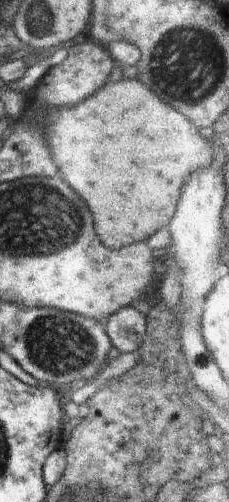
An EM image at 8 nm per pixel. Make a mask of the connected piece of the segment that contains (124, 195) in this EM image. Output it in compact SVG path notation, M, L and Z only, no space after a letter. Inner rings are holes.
M138 80L110 82L102 86L94 96L88 96L78 104L70 104L66 108L58 108L52 118L54 120L50 124L48 136L54 162L58 164L62 178L90 208L96 236L106 248L118 250L130 242L142 242L150 234L166 226L176 210L186 178L212 162L212 154L202 154L208 152L208 146L198 136L198 130L180 112L158 100L158 96ZM104 120L108 120L110 126L114 126L120 134L116 136L116 142L110 136L104 144Z

